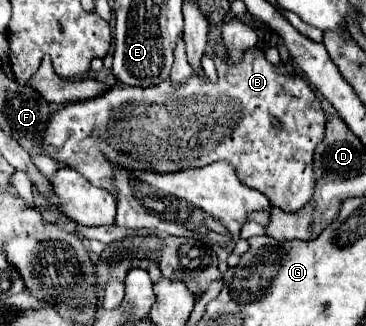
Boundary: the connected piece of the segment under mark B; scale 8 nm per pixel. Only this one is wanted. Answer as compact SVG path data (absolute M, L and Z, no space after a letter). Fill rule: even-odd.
M222 40L216 44L214 52L214 62L218 70L216 84L212 84L208 78L192 76L188 82L184 82L184 86L172 86L170 82L162 82L160 86L150 88L114 86L100 98L66 104L62 110L52 114L52 122L48 122L48 134L44 134L46 154L78 170L94 186L106 190L112 190L114 166L172 172L200 168L216 160L224 160L236 170L240 182L266 194L274 206L280 206L288 212L302 208L314 192L312 156L316 144L324 138L326 124L326 116L322 112L316 92L308 86L308 82L302 76L288 76L284 64L272 66L258 48L248 50L242 62L238 62L236 66L226 66L222 62ZM274 118L282 122L280 130L272 128Z

